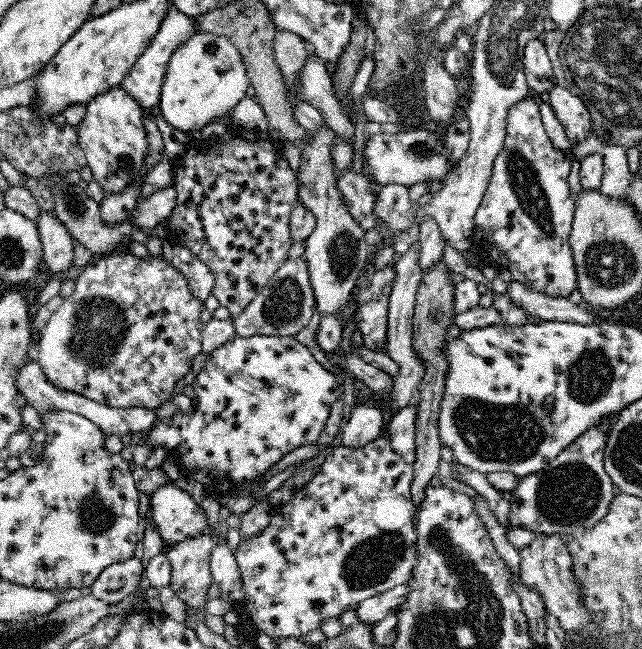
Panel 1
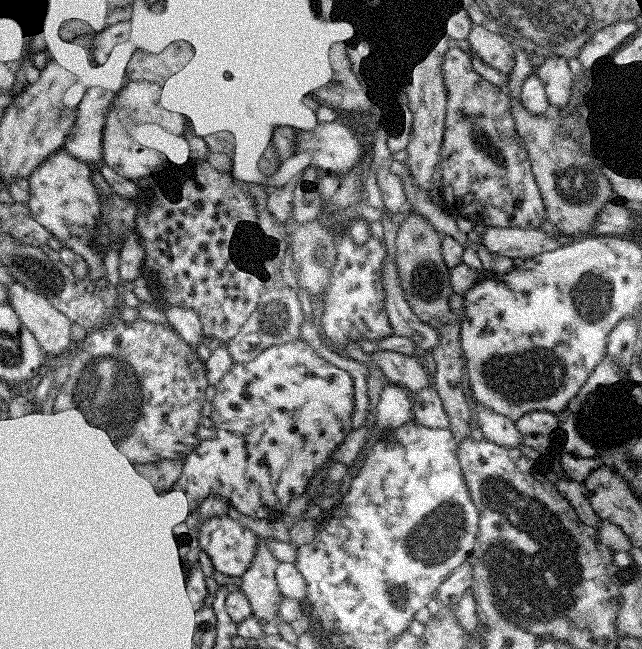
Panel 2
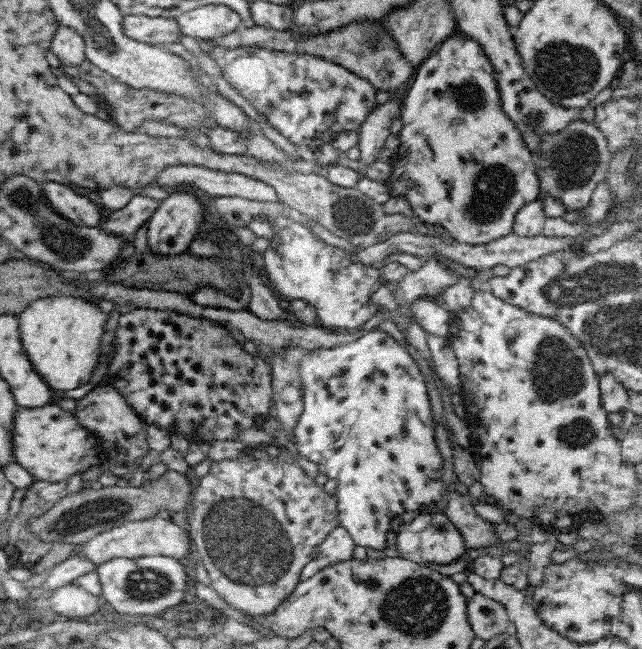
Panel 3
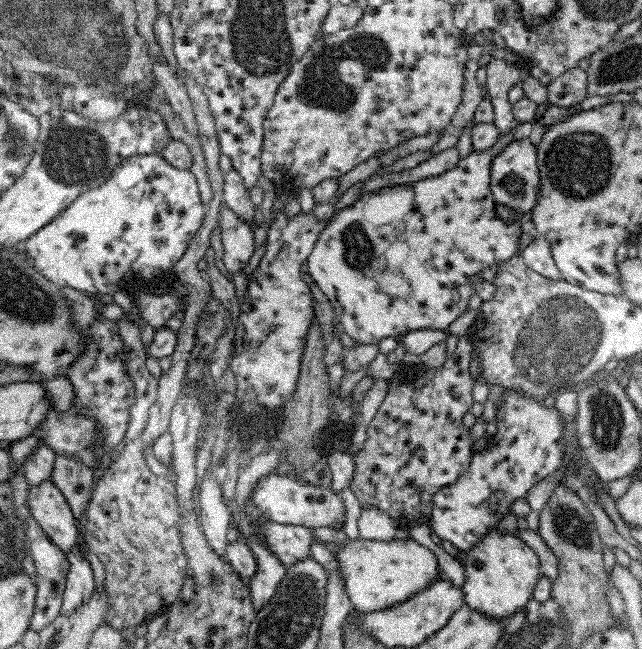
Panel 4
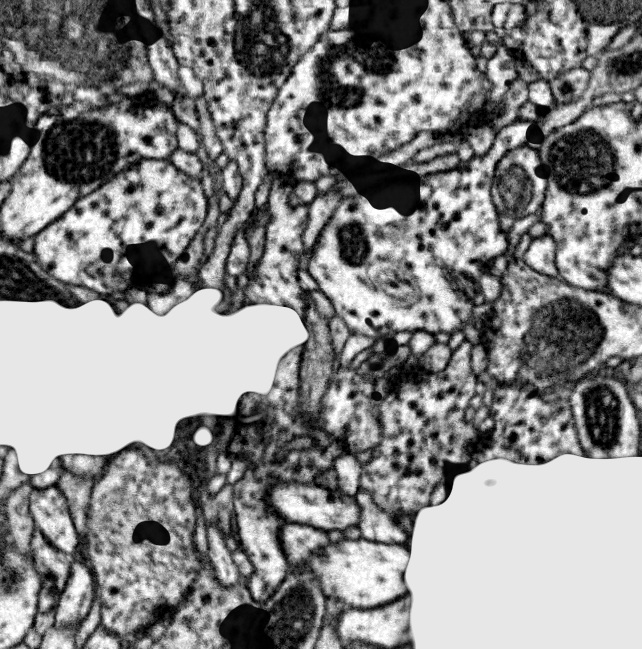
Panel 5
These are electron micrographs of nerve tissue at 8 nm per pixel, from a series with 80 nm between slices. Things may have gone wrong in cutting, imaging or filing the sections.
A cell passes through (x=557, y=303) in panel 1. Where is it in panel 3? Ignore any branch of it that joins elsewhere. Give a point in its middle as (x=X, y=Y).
(x=374, y=130)

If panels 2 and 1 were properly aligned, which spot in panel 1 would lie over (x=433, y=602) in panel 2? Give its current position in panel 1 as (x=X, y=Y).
(x=347, y=623)

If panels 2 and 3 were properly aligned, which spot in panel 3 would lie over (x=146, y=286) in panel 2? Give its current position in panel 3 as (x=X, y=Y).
(x=182, y=437)

